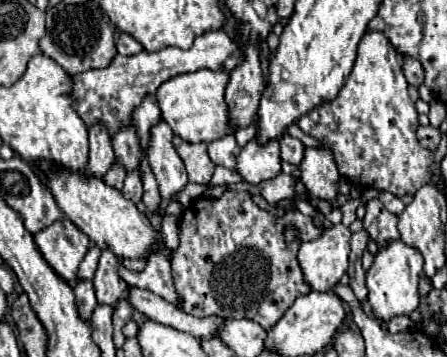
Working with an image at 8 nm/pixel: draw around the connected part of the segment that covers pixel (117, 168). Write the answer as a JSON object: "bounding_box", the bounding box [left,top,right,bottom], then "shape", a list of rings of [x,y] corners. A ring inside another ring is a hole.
{"bounding_box":[103,165,125,189],"shape":[[[113,165],[109,171],[107,171],[107,175],[103,177],[103,181],[109,185],[109,187],[115,187],[115,189],[123,189],[123,179],[125,179],[125,171],[123,171],[123,167],[121,165]]]}

